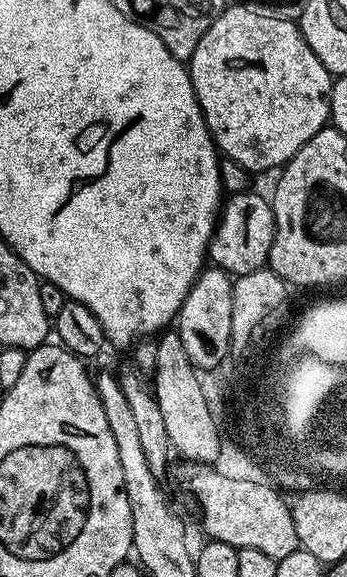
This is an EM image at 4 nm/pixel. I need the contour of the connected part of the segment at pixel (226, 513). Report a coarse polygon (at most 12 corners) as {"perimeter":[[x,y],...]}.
{"perimeter":[[189,460],[178,478],[207,539],[276,559],[299,549],[269,481]]}

